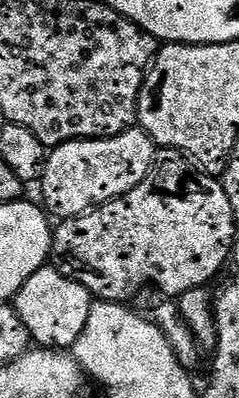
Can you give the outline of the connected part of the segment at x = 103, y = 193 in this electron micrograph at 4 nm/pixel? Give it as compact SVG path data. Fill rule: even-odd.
M130 128L114 138L82 138L52 147L39 179L44 209L54 219L77 218L135 189L153 166L155 143L147 131Z

